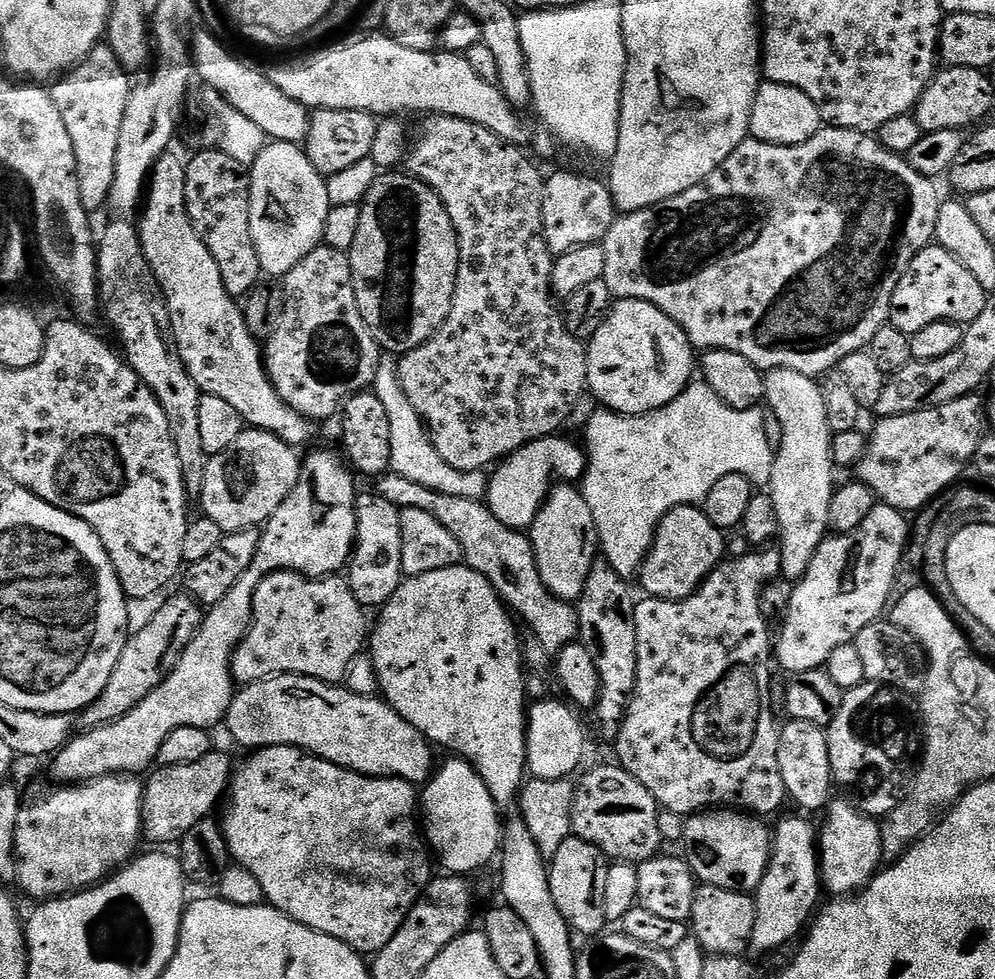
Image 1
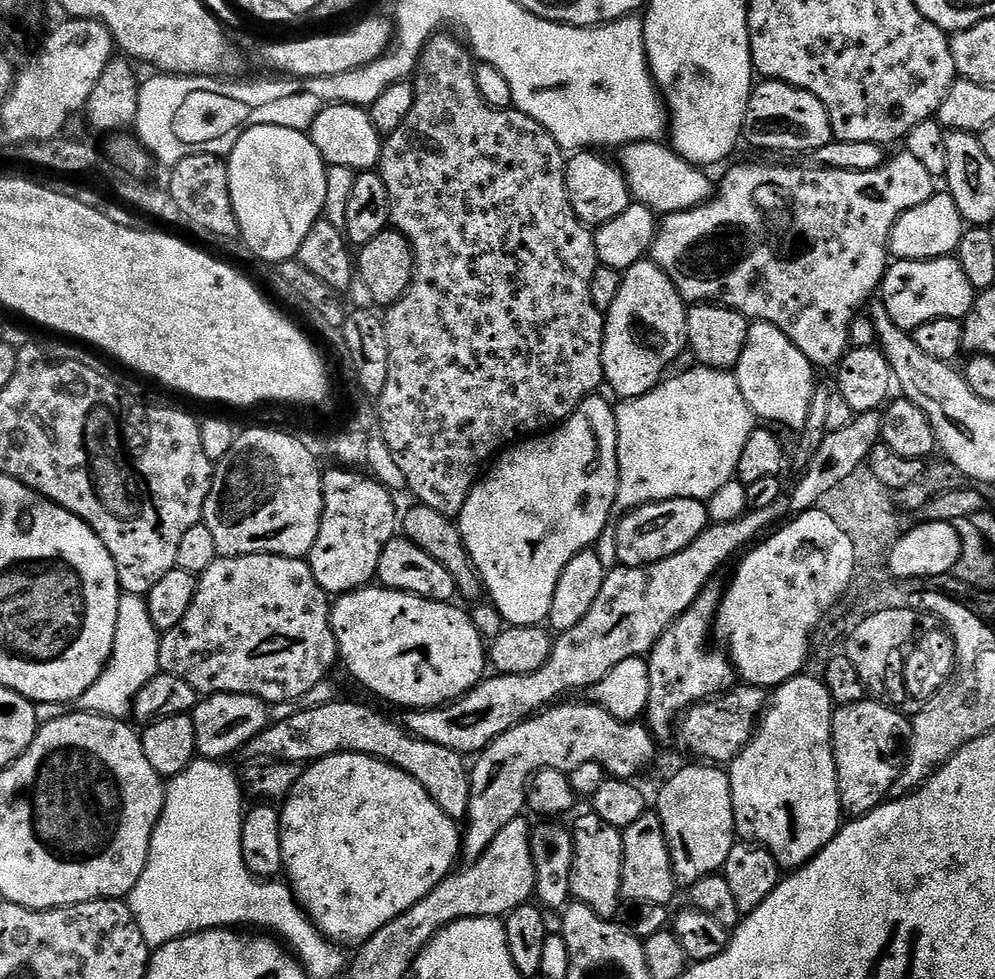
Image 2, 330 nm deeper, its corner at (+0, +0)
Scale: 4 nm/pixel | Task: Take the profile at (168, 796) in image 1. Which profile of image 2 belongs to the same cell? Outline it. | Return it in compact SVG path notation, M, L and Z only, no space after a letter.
M337 698L322 706L300 708L280 721L269 723L242 752L248 760L282 759L297 766L307 766L327 756L336 756L339 752L353 752L363 756L373 756L386 762L414 778L434 798L434 802L451 820L460 822L467 817L470 806L470 768L461 753L447 746L438 746L438 742L426 742L426 738L413 736L403 723L383 716L376 708L368 704L359 704L356 700Z

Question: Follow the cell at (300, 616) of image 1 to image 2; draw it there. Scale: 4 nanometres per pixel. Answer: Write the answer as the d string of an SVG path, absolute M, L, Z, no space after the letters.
M254 554L253 556L220 556L217 560L206 566L204 572L199 573L192 599L188 601L188 609L182 618L169 632L163 633L160 638L160 671L174 674L174 678L182 678L198 694L215 696L218 692L230 694L246 694L256 696L269 706L284 704L287 700L299 702L306 690L314 690L314 686L325 683L332 663L337 663L336 636L332 633L330 621L329 593L314 582L314 574L310 570L307 559L299 556L271 556L270 554Z

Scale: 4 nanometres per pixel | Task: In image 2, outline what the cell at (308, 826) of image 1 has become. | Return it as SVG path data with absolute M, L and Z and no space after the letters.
M339 752L336 756L327 756L305 767L300 774L300 781L292 787L292 793L283 801L280 813L280 845L282 846L282 858L284 859L283 875L296 897L297 904L304 909L312 925L320 931L324 937L337 946L352 944L359 946L365 944L371 936L378 934L382 926L386 926L394 918L398 918L412 908L414 902L418 902L426 896L438 884L445 879L449 872L453 871L456 855L462 852L462 832L457 821L451 820L430 794L410 774L390 766L386 762L376 760L373 756L363 756L353 752Z

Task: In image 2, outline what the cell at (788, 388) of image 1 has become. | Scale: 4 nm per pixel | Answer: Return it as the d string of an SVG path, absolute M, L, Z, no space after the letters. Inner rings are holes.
M749 323L746 346L738 358L734 375L742 390L742 398L750 406L753 417L769 425L781 424L784 428L800 430L808 423L808 411L814 406L812 400L812 372L814 366L773 324ZM769 420L769 421L768 421Z

